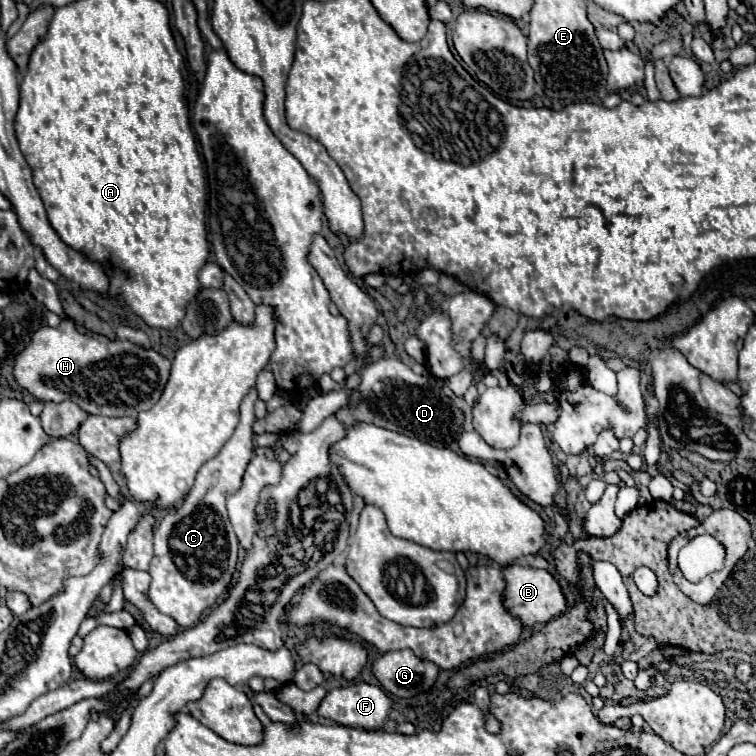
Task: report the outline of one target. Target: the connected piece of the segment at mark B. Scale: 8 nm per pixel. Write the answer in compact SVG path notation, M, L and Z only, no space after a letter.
M510 565L502 569L504 579L506 579L506 589L504 589L504 605L506 609L520 617L520 621L526 627L532 625L544 625L556 615L562 615L566 611L566 597L560 587L560 583L546 571L546 569L534 569L534 567L522 567L522 565Z

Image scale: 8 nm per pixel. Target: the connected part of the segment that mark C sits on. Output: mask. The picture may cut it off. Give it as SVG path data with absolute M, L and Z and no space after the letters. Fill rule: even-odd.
M250 389L250 393L242 399L242 405L240 405L240 423L234 431L234 435L226 441L226 445L220 449L220 453L206 461L204 469L200 473L204 475L198 475L192 491L186 495L184 503L174 511L174 513L168 513L160 523L158 527L154 529L154 559L150 563L150 599L152 603L156 605L156 609L164 615L170 615L182 629L188 629L188 627L194 627L196 623L200 623L202 615L206 611L210 611L218 599L224 599L226 597L226 591L230 587L230 581L232 581L232 575L236 571L236 561L238 561L238 541L236 541L236 535L232 531L232 525L228 521L228 515L226 515L226 497L230 493L236 493L240 489L240 483L242 483L242 477L244 477L244 471L252 459L252 451L254 451L254 401L258 399L256 395L256 389Z

